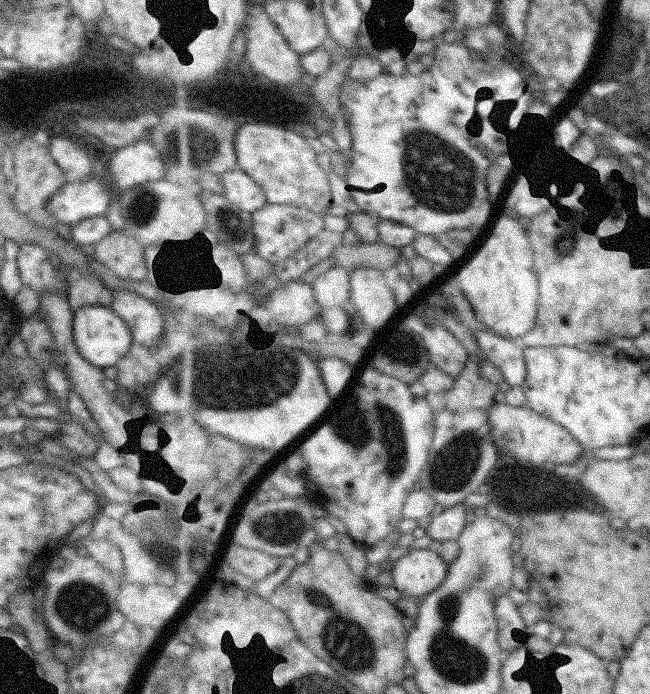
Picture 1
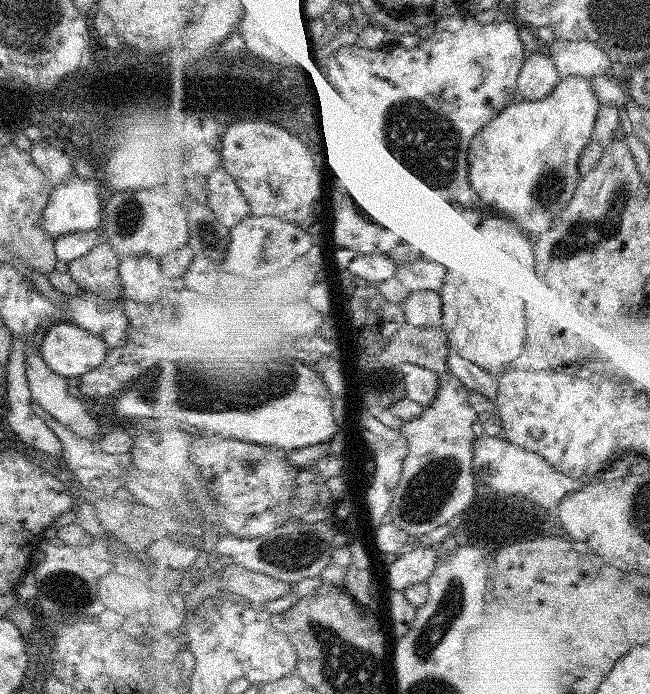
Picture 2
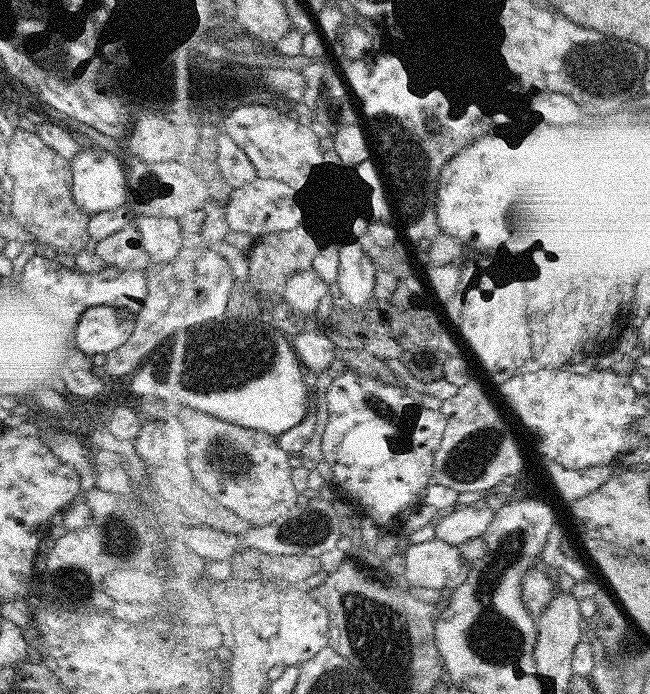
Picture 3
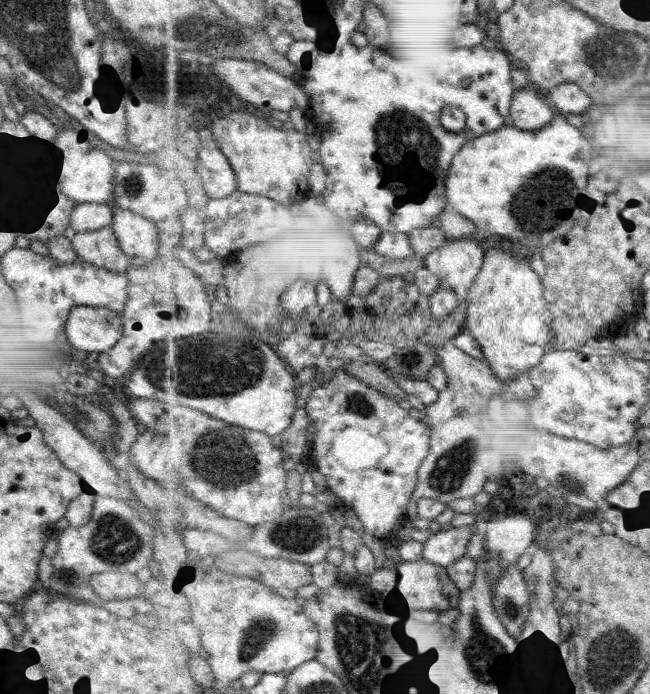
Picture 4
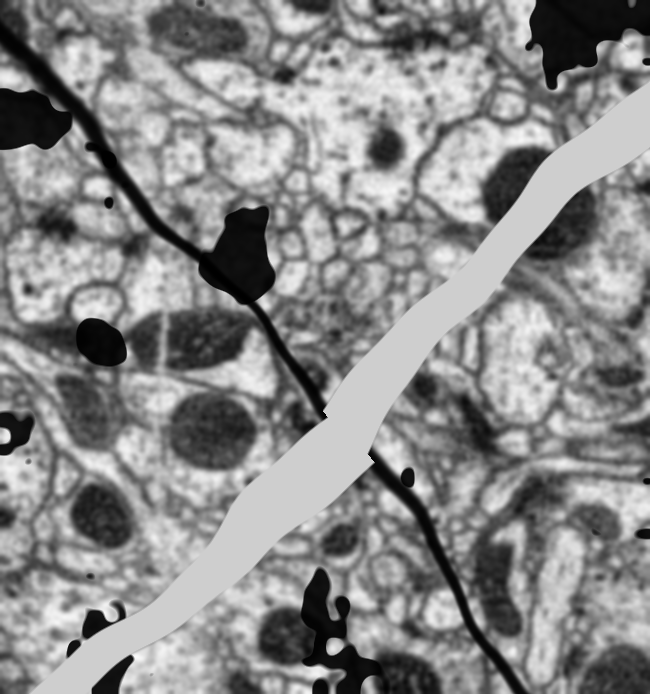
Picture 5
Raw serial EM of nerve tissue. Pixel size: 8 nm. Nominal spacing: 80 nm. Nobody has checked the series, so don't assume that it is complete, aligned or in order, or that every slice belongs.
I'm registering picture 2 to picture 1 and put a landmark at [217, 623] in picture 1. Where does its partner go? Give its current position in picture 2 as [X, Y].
[218, 645]

